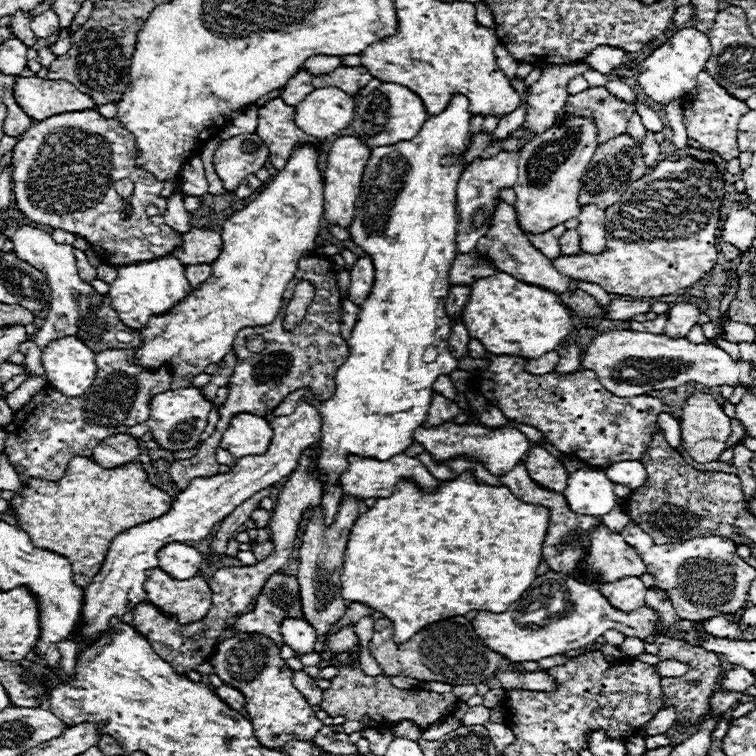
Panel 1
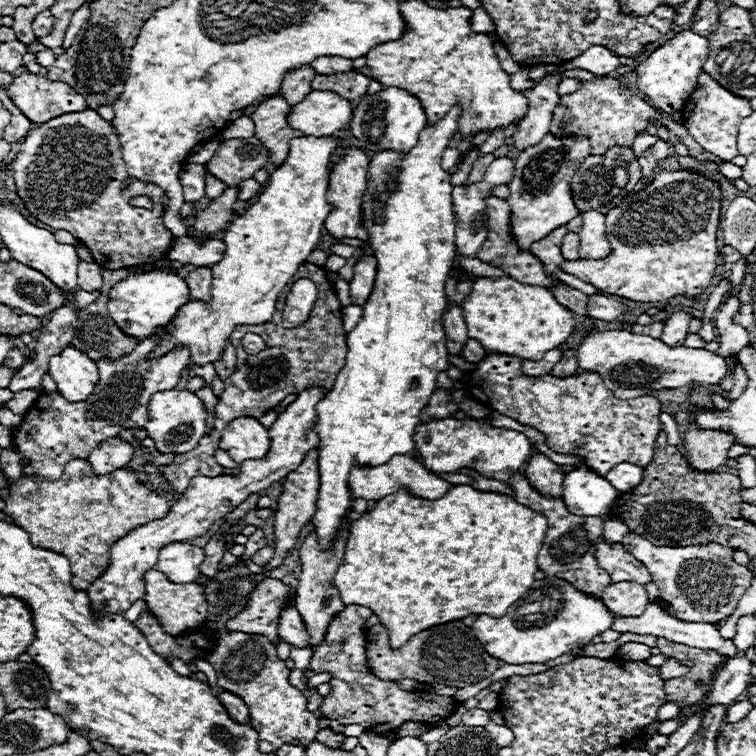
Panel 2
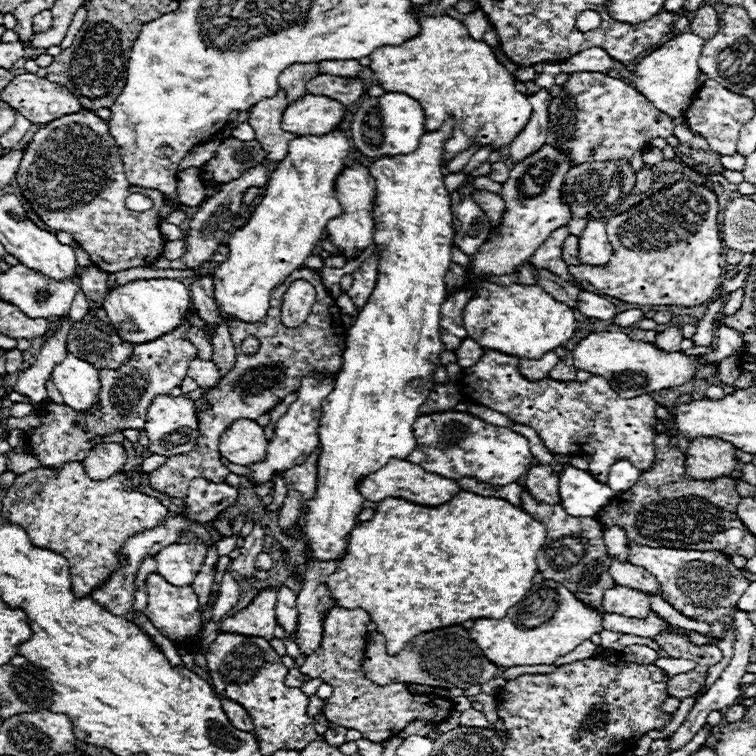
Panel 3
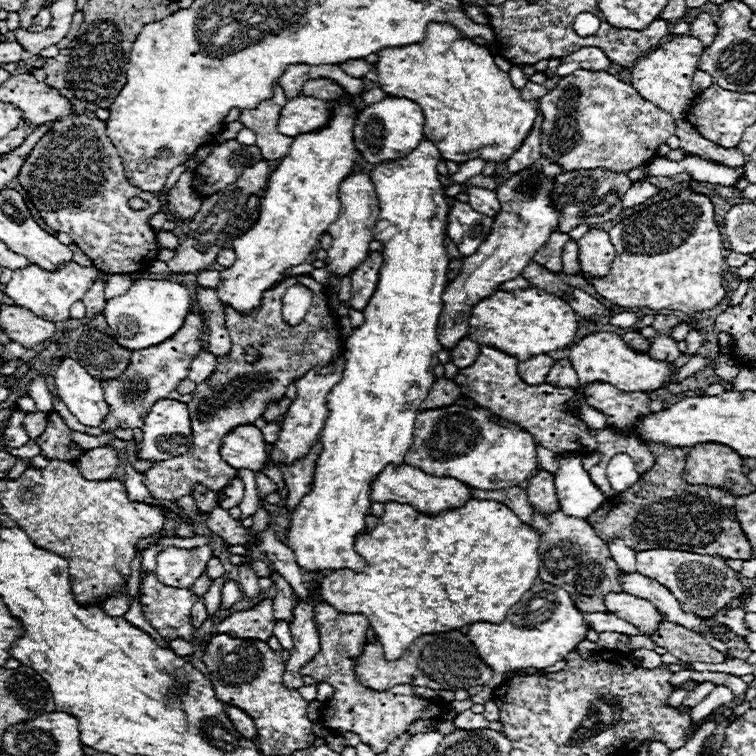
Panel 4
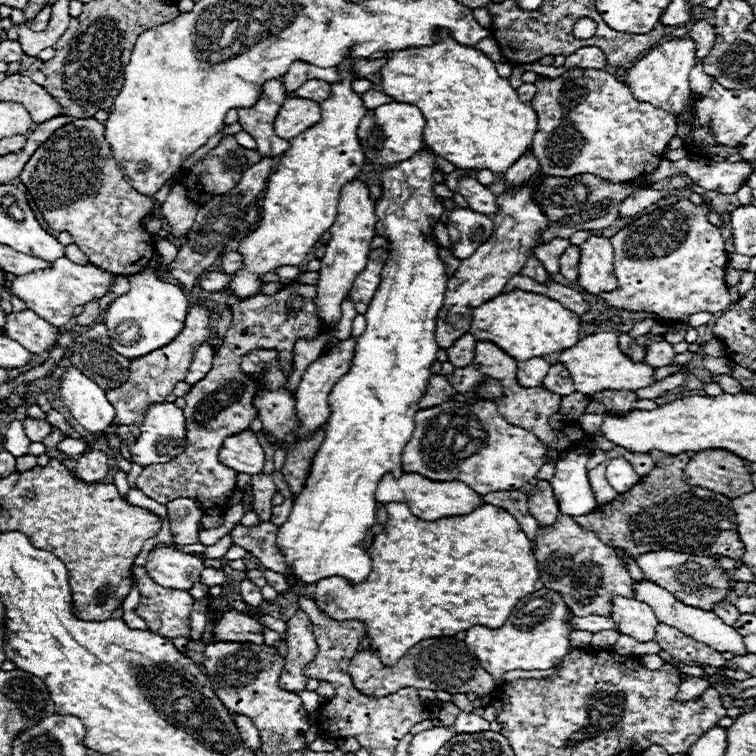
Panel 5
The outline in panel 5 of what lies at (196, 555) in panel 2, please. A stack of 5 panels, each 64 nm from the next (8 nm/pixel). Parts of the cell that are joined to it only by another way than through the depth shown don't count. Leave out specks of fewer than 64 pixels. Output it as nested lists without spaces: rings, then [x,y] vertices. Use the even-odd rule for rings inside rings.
[[[226,534],[226,536],[221,538],[216,544],[208,546],[202,555],[208,559],[222,559],[224,554],[228,552],[228,548],[230,548],[230,546],[232,546],[232,538]],[[170,548],[152,550],[144,568],[158,586],[172,590],[190,590],[204,570],[200,558]]]

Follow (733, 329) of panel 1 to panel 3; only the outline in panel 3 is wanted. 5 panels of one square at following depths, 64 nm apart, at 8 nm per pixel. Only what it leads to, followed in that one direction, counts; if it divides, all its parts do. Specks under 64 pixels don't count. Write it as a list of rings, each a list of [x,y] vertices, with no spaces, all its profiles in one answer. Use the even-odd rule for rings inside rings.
[[[738,288],[734,290],[730,296],[728,296],[728,302],[722,306],[722,314],[734,314],[740,304],[742,304],[742,296],[744,296],[744,288]],[[718,326],[714,332],[716,340],[718,340],[718,350],[709,354],[700,355],[703,362],[720,362],[722,358],[728,356],[738,356],[744,350],[744,340],[742,336],[726,326]]]

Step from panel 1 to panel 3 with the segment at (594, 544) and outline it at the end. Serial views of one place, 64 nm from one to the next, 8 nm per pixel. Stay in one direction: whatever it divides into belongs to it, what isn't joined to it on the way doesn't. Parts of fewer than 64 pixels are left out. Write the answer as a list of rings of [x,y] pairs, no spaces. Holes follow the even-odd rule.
[[[612,558],[612,564],[608,568],[612,572],[612,578],[616,580],[618,586],[626,586],[626,588],[634,588],[638,592],[644,592],[644,594],[658,594],[658,580],[644,572],[644,568],[638,568],[638,566],[632,566],[632,564],[620,564],[618,560]]]

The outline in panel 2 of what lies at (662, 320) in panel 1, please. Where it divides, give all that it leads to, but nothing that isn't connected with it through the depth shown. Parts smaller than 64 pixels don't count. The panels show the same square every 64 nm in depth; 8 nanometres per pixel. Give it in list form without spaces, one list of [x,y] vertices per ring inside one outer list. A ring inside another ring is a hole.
[[[654,322],[650,326],[640,326],[640,324],[632,324],[632,334],[644,334],[644,336],[652,336],[652,338],[660,338],[664,328],[664,322]]]

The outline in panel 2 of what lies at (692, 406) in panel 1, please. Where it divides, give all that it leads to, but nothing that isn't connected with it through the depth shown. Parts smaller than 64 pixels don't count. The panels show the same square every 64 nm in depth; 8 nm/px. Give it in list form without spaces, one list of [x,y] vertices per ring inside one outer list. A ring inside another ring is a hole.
[[[690,414],[690,426],[684,436],[684,456],[694,472],[718,472],[720,466],[728,464],[728,450],[734,440],[726,432],[716,430],[696,430],[692,424],[694,414]]]

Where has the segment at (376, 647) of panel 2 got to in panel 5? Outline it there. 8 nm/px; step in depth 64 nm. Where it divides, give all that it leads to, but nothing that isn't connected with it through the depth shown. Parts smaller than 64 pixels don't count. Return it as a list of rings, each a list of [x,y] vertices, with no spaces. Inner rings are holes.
[[[454,636],[422,640],[420,644],[416,644],[416,648],[412,648],[412,652],[408,652],[408,656],[404,656],[404,660],[400,660],[392,668],[382,666],[378,656],[366,650],[352,658],[348,672],[350,672],[354,686],[366,696],[390,696],[398,692],[400,688],[412,686],[416,690],[420,688],[434,690],[434,692],[442,690],[448,694],[470,694],[472,692],[476,694],[476,698],[480,698],[484,694],[492,694],[496,688],[494,678],[484,668],[480,668],[480,662],[476,660],[476,656],[472,656],[466,644],[456,640]]]

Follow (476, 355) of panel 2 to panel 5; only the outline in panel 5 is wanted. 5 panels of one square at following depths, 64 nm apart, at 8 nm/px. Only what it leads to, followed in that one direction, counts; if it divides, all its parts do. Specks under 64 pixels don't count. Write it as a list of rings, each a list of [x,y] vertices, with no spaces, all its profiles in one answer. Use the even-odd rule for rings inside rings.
[[[464,334],[460,336],[446,352],[448,352],[448,362],[454,364],[456,368],[462,368],[462,366],[470,366],[472,360],[474,360],[474,346],[476,346],[476,340],[472,334]]]

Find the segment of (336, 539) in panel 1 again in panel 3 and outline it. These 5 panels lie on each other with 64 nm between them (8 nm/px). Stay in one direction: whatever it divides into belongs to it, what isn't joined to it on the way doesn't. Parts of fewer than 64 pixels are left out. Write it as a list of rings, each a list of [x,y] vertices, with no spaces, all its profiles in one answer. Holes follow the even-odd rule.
[[[306,562],[308,570],[304,574],[304,584],[296,598],[298,610],[298,628],[296,644],[304,656],[314,654],[322,642],[322,616],[328,608],[334,606],[334,600],[328,594],[326,578],[336,572],[338,562]]]

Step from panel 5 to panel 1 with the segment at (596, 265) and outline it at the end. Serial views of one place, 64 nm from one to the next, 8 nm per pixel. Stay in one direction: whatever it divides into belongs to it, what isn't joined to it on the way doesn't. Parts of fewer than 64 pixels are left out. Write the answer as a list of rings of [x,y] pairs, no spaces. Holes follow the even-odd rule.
[[[594,204],[582,206],[578,216],[580,226],[580,250],[588,254],[602,254],[606,250],[606,224],[604,210],[598,210]]]

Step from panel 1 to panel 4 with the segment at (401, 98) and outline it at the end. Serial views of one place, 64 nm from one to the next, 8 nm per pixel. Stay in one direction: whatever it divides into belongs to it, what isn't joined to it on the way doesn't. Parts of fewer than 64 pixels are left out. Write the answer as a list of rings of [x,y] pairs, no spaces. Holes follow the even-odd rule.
[[[388,96],[382,102],[364,106],[360,110],[360,116],[358,116],[358,122],[354,128],[356,148],[370,164],[398,160],[398,158],[408,156],[408,152],[412,152],[420,146],[420,142],[424,138],[422,128],[424,128],[424,114],[416,102]]]

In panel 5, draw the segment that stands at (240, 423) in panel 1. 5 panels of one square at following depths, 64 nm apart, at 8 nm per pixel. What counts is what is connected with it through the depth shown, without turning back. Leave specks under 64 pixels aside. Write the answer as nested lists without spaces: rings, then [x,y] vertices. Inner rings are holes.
[[[252,430],[228,436],[220,448],[218,460],[238,474],[260,474],[264,466],[264,450]]]

